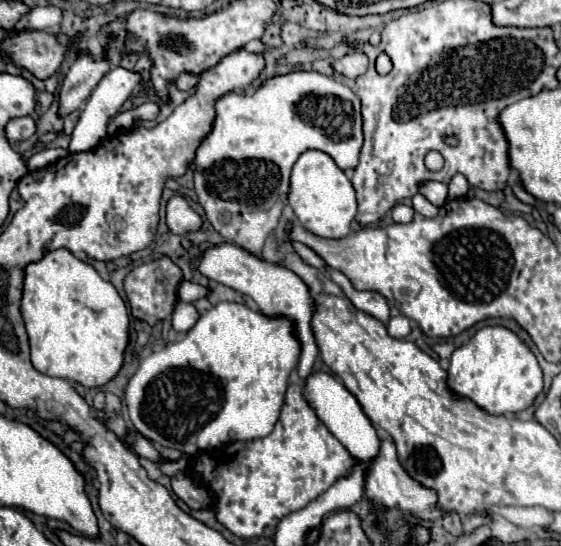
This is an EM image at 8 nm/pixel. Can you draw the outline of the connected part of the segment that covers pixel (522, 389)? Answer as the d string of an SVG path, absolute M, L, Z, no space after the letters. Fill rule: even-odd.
M484 327L468 345L458 347L450 357L448 389L466 397L490 415L506 415L528 409L543 390L543 372L534 353L508 329Z

